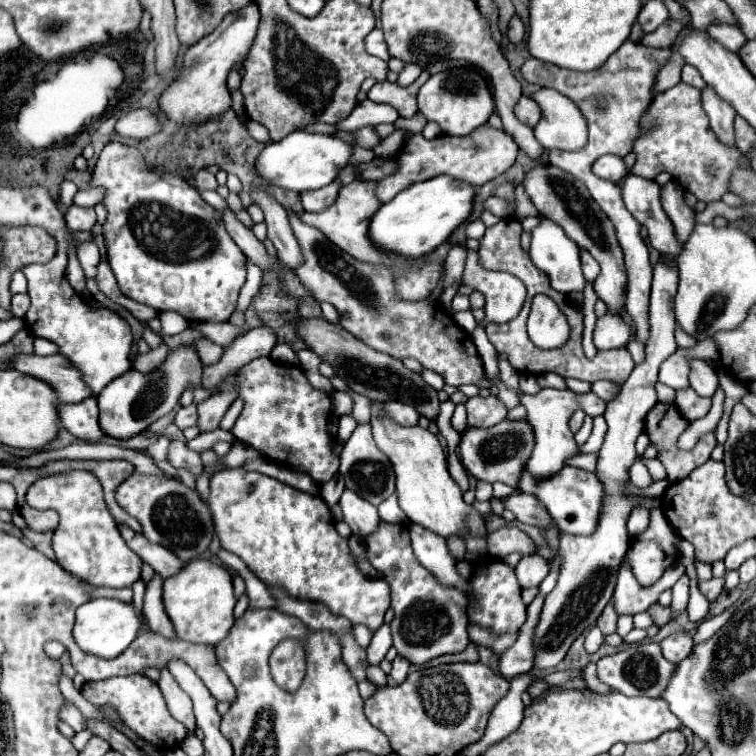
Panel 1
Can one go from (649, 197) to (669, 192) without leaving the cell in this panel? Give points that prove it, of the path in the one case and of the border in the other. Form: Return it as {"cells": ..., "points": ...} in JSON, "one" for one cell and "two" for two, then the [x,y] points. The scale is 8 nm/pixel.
{"cells":"two","points":[[661,186],[660,203],[662,209],[664,209],[664,211],[668,214],[668,217],[670,217],[670,219],[672,220],[678,239],[684,243]]}

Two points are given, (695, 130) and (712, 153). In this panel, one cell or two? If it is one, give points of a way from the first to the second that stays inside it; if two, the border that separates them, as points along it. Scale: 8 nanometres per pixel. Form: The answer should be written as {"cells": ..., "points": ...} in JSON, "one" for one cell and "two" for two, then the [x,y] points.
{"cells":"one","points":[[702,141]]}

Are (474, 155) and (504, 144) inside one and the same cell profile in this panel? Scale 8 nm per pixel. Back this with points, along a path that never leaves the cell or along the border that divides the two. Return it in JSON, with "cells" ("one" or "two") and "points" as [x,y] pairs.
{"cells":"one","points":[[489,153]]}

